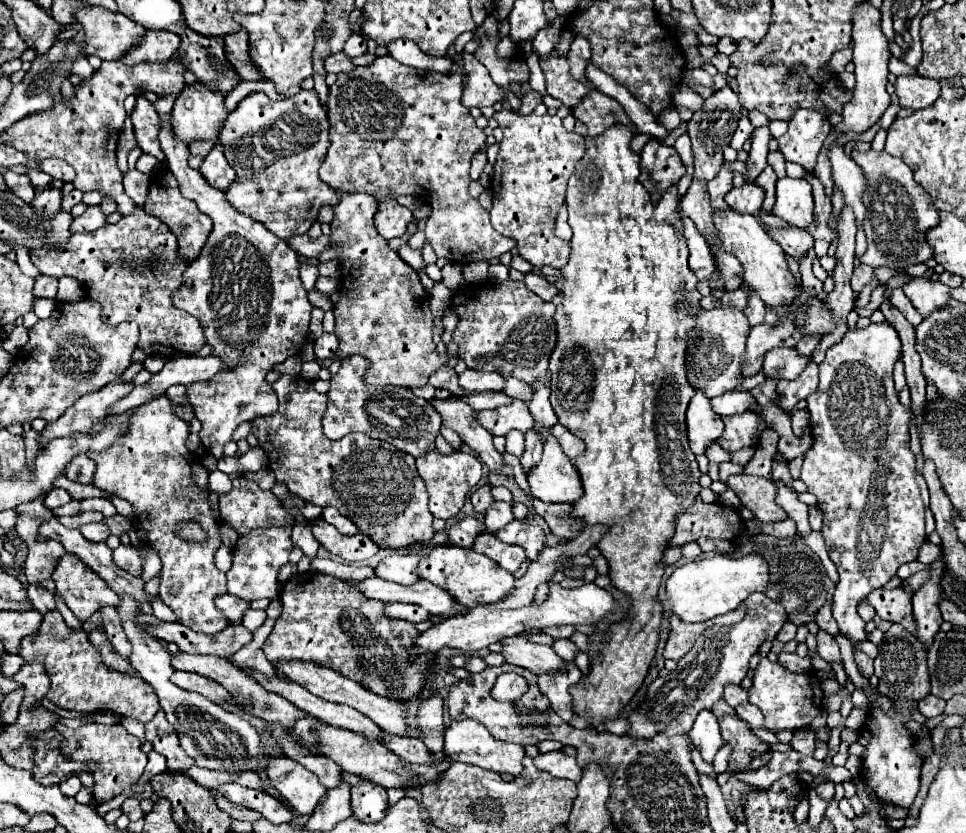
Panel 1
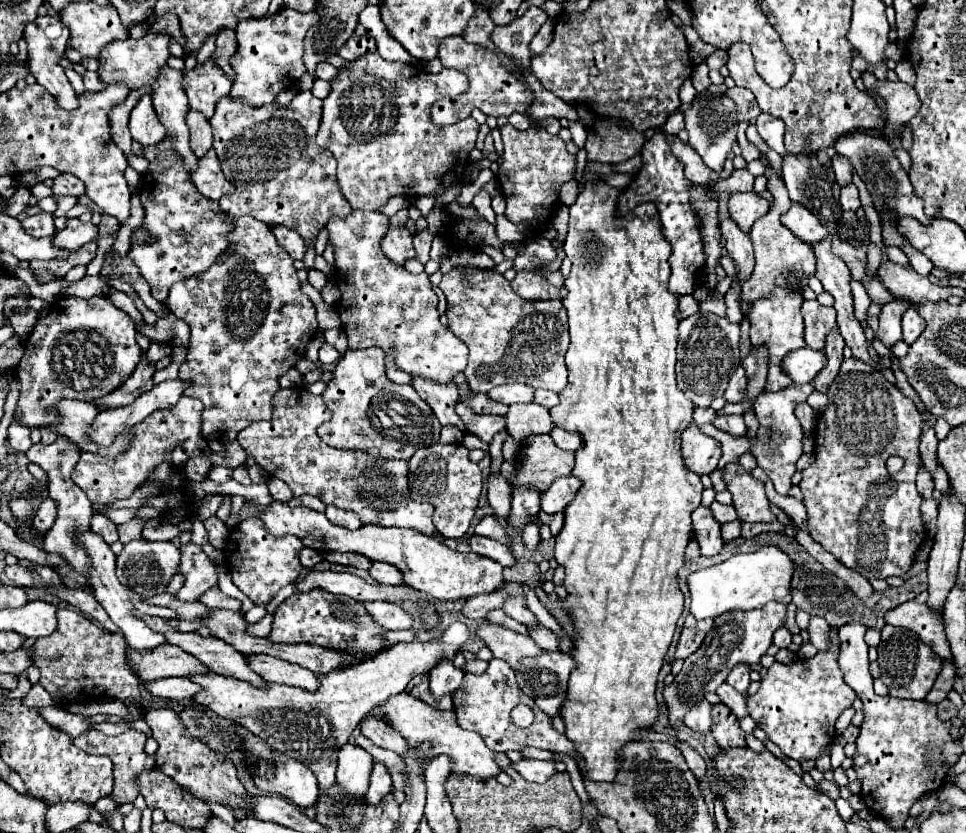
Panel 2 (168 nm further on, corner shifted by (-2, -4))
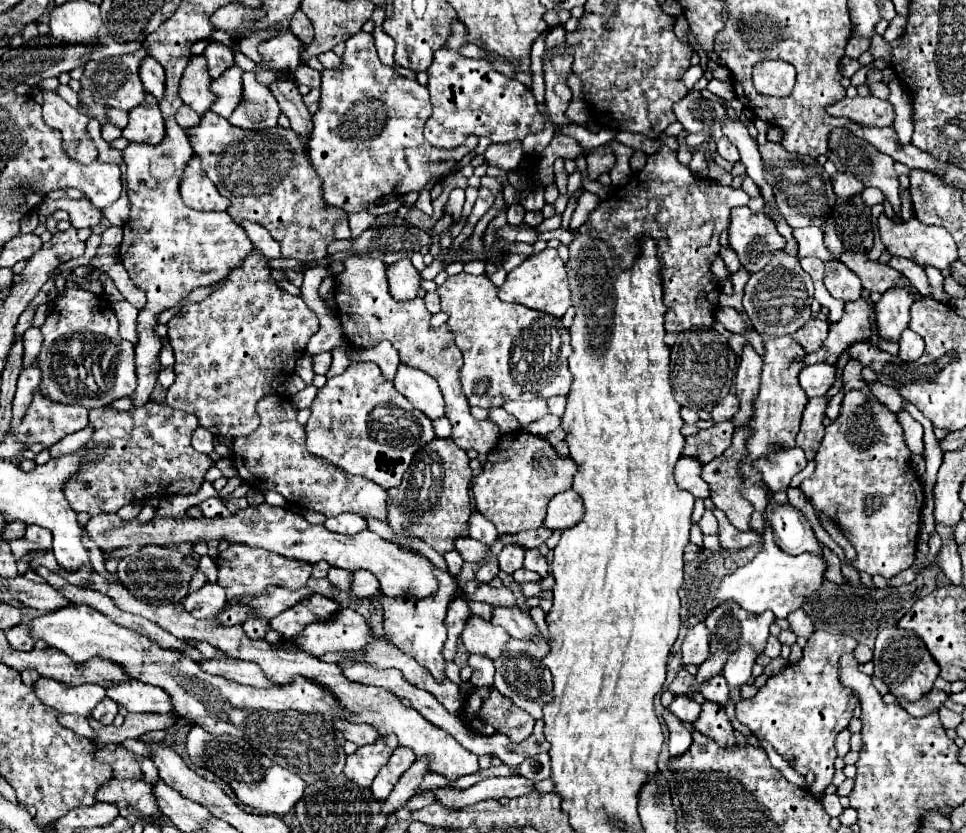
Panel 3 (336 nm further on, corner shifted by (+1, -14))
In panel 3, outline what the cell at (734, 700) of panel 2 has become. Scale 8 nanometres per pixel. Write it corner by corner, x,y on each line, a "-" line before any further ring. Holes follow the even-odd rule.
714,675
712,679
704,681
698,687
698,691
708,701
714,701
714,703
720,703
720,705
726,705
726,701
728,701
728,683
726,683
724,675

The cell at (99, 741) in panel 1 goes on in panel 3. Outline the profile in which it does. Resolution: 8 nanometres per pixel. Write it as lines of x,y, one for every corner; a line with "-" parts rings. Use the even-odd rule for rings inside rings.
118,745
116,751
100,749
96,753
96,757
104,763
112,763
116,779
128,779
128,777
140,777
142,775
142,769
140,769
138,761
134,759
134,755
130,751
126,751
124,747
120,747
120,745

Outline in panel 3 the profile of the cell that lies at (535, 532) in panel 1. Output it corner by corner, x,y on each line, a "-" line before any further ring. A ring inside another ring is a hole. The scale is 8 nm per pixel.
472,511
470,519
468,519
468,533
472,539
492,545
498,537
498,531
494,527
494,523
490,523
488,519
484,519
484,515
480,515
478,511

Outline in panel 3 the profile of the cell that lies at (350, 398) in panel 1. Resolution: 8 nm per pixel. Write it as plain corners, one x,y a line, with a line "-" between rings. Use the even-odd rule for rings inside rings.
350,363
342,375
328,379
318,391
306,423
306,447
310,453
328,459
336,467
362,475
382,489
400,485
412,455
436,435
432,421
386,381
376,363

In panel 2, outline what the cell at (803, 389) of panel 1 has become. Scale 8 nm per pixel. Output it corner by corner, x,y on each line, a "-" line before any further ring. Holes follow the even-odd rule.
805,383
805,385
789,385
787,389
775,391
775,393
761,393
755,403
753,411
759,419
759,431
757,431
757,441
753,445
753,453
757,457
759,467
769,475
769,479
775,485
775,491
779,495
789,495
791,489
791,477
795,473
795,463
801,457
801,439
803,439
803,429
799,425
799,419
795,417
795,407
803,403
811,393
815,391
815,383

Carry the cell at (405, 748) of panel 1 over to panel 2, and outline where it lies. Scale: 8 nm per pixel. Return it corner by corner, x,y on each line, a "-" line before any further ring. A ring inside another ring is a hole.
367,717
361,721
361,731
365,737
369,737
377,747
383,749
391,749
397,755
407,755
411,749
407,745
407,741
393,729
389,727
385,721
379,721
375,717

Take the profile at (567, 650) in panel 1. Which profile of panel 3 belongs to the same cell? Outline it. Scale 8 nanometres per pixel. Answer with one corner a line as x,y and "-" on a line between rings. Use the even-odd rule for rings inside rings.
506,605
492,607
490,623
504,627
510,633
510,637
516,639
532,639
532,635
538,633
538,627
532,621
532,617
518,607
506,607

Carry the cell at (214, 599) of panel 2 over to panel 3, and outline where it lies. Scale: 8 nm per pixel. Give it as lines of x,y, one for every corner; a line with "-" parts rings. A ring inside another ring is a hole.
206,583
198,591
188,593
188,597
182,603
184,607
188,607
188,613
196,617
212,619
226,605
226,593
218,583

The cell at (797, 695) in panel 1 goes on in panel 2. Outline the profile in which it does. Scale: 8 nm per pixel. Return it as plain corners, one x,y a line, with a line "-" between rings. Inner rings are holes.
837,629
829,633
831,649
819,651
813,659
797,659
791,665
773,663
767,675
761,679
761,687
755,695
747,697
747,709
757,727
791,759
805,761
815,759
823,745
829,745
835,737
835,721
843,709
855,701
855,691
845,685
841,669
837,665
839,641

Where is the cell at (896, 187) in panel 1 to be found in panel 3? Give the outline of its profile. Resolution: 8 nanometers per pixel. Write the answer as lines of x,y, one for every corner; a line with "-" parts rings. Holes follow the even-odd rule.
836,129
830,133
828,137
828,159
838,167
838,171
850,171
854,173
864,187
878,187
884,191
886,199
892,203
894,211
900,211
900,195
898,195
898,175
894,171
894,161
876,151
876,147
872,147
868,141
852,135
850,129

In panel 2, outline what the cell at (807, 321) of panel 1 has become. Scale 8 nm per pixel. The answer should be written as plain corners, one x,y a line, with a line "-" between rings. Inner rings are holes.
739,365
737,371
733,373
733,377
729,379
729,387
725,389
725,395
723,395
723,397
725,397
729,403
737,403
737,401
741,401
741,399
745,397
747,383
749,383
749,377
747,377
743,365

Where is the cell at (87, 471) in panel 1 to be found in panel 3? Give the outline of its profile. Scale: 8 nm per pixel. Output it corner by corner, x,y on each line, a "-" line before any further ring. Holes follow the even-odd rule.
148,401
130,411
100,407
92,409
88,419
88,427
94,431
116,431
116,443
112,441
100,459
94,459
92,455
82,459
84,463
80,465
80,471
64,483
64,495
76,513
116,513
120,507
140,503
146,497
164,499
174,493
194,495
214,463
208,455
198,453
190,445
198,419
184,411
166,407
164,403

